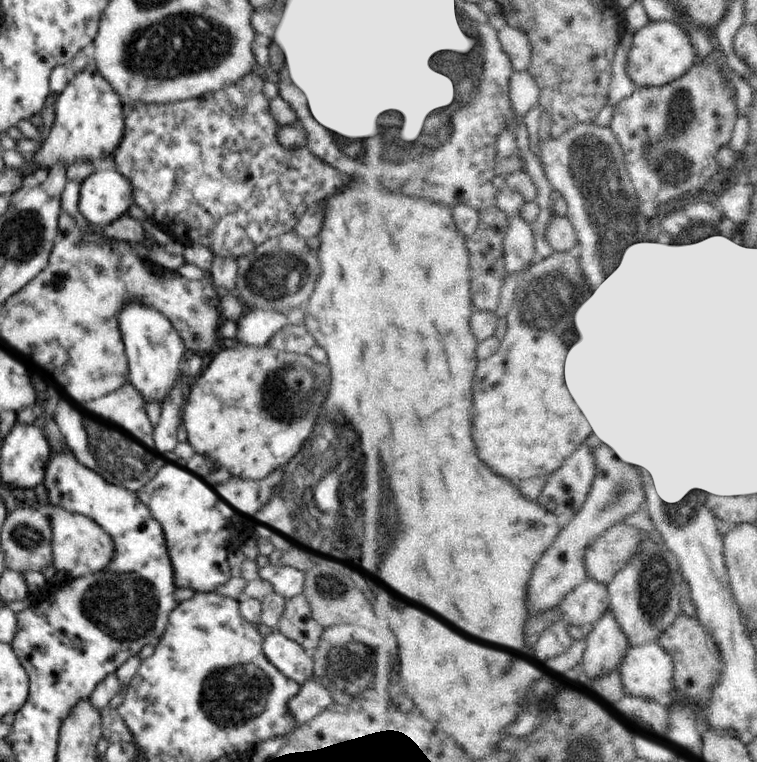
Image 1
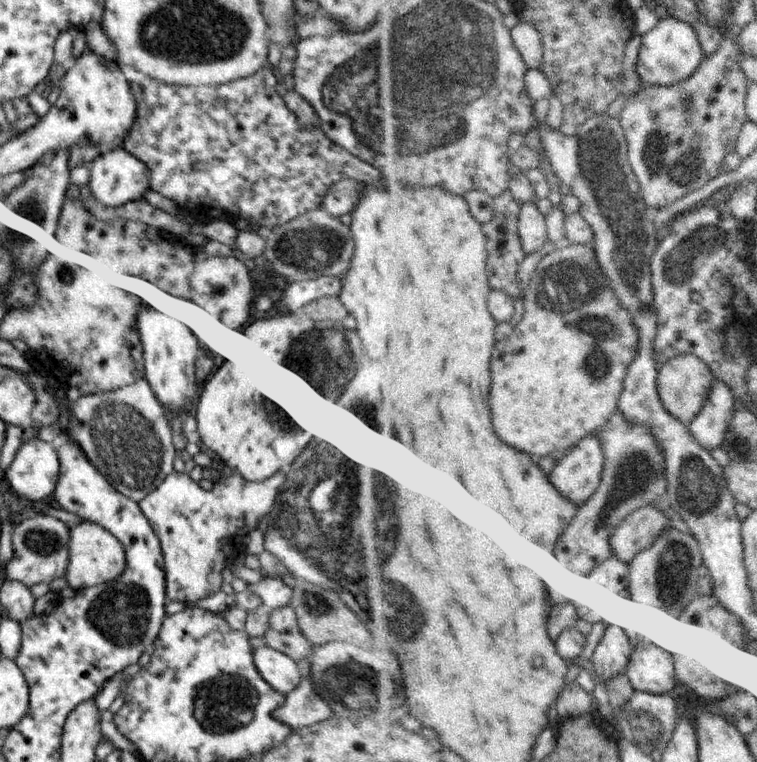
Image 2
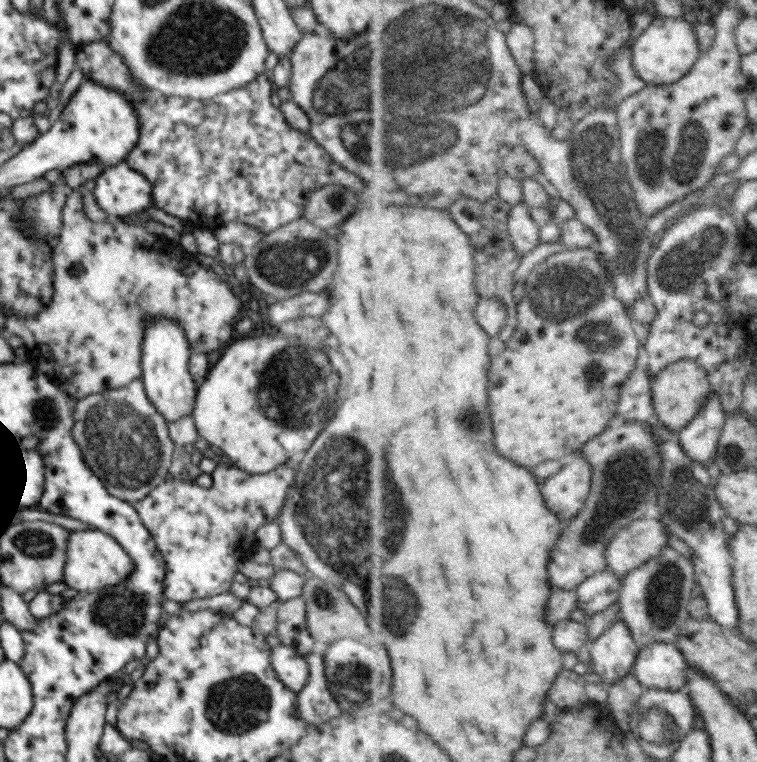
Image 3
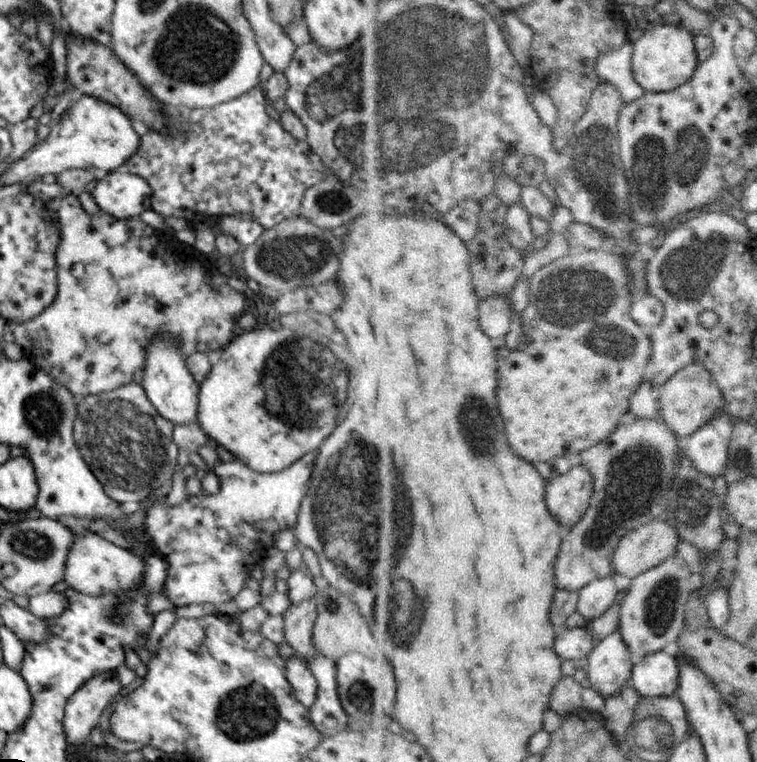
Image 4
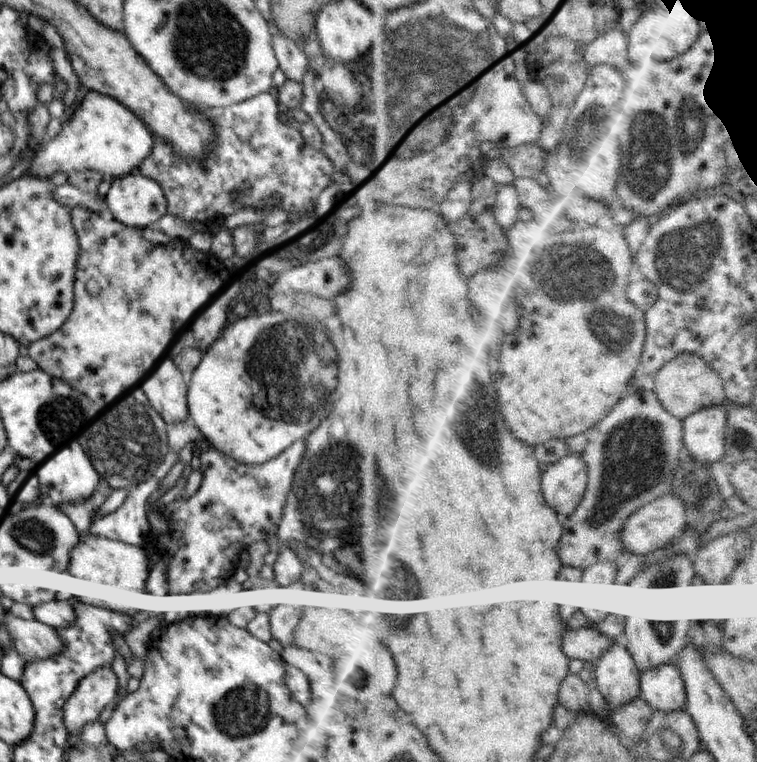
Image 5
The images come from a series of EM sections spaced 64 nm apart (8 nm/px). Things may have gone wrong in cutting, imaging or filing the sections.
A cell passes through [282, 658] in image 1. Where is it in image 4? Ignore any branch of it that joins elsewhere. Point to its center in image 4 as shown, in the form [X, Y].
[304, 684]

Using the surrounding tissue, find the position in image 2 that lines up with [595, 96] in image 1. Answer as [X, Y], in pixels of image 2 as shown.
[604, 92]

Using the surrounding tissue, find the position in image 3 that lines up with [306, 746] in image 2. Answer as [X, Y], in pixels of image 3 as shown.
[312, 744]

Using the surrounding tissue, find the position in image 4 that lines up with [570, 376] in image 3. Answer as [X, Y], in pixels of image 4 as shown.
[576, 376]

